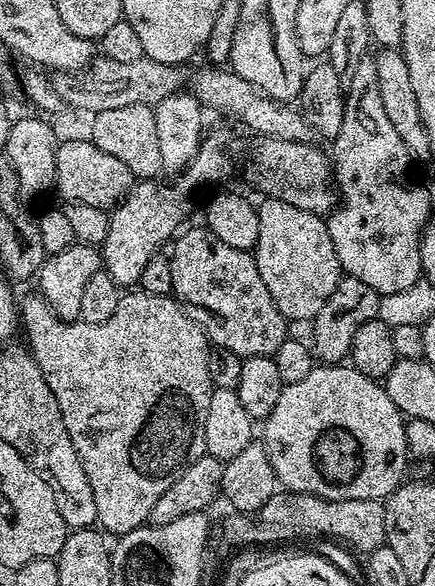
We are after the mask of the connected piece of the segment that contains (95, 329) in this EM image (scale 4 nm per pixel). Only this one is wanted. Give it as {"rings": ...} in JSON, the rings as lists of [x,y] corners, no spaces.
{"rings":[[[127,291],[117,303],[117,311],[105,323],[81,320],[60,321],[47,307],[47,300],[32,295],[18,302],[22,328],[27,328],[29,352],[49,383],[49,391],[61,407],[65,431],[77,447],[85,467],[85,479],[93,487],[100,530],[122,535],[148,524],[153,503],[173,487],[189,463],[206,454],[205,411],[209,411],[212,383],[209,379],[209,342],[203,328],[189,319],[174,296]]]}

